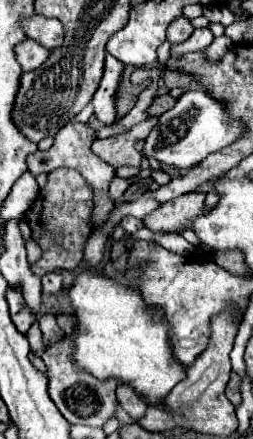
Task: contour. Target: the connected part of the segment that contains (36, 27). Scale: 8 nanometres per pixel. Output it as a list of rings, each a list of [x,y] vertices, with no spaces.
[[[30,16],[28,20],[22,20],[22,26],[26,28],[28,38],[40,42],[44,48],[54,50],[60,48],[64,42],[64,28],[62,22],[56,18],[46,18],[46,16]]]

